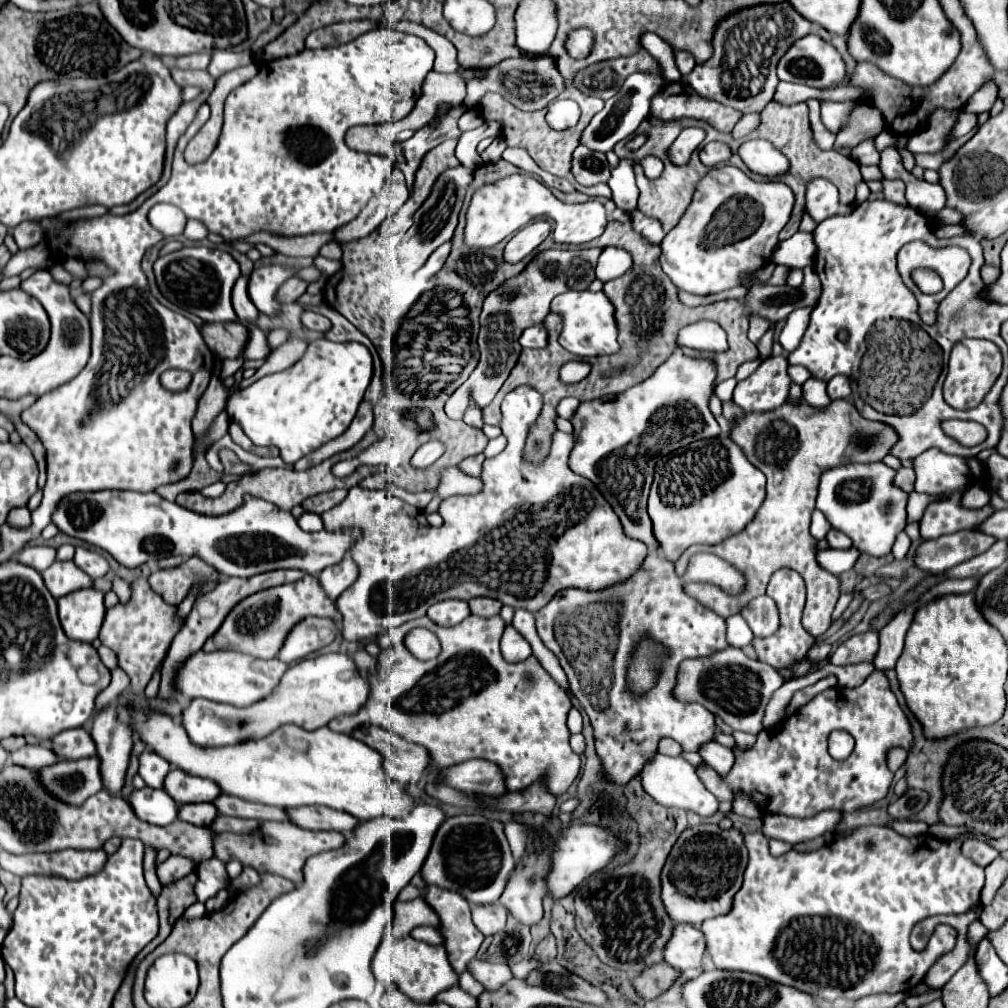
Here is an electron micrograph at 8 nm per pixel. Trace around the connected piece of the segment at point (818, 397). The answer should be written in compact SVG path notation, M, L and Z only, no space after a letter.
M812 376L812 380L806 380L804 382L804 394L802 394L802 400L812 404L814 408L824 408L830 404L830 398L828 398L828 392L826 392L826 382L822 380L816 380Z

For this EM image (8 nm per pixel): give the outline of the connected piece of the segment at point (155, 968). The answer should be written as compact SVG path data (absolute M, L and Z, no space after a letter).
M164 954L148 970L144 994L186 994L186 1004L198 990L198 968L190 956Z

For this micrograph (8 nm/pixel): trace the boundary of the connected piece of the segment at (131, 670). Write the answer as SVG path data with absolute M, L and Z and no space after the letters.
M146 578L132 582L132 600L128 604L116 604L106 612L100 642L112 648L118 656L120 668L130 676L134 694L144 692L154 670L168 654L172 638L180 630L182 620L176 620L176 608L166 604L148 584Z

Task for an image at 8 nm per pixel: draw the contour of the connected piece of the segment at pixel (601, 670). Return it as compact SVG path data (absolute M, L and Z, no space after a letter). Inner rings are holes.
M650 550L646 556L646 562L642 562L642 568L634 572L630 580L622 580L622 584L614 584L610 588L602 588L598 592L586 592L578 588L568 588L558 592L538 614L536 614L536 628L538 636L544 642L548 650L554 652L554 656L560 660L560 666L564 668L570 690L584 708L584 712L590 718L592 730L594 730L594 742L596 742L596 754L602 764L602 778L610 784L626 784L630 778L634 778L644 762L656 754L658 740L660 738L672 738L676 740L684 752L698 752L702 744L714 740L714 716L702 708L700 704L682 704L672 698L672 688L676 684L676 672L682 660L686 658L698 658L698 656L710 656L712 652L724 650L726 644L726 622L722 616L712 612L710 608L702 606L698 600L690 598L682 590L684 580L676 576L674 564L666 560L656 550ZM644 640L652 640L668 650L666 658L662 660L662 666L658 670L658 682L652 690L636 696L628 690L628 678L626 670L632 662L632 654L636 646Z

